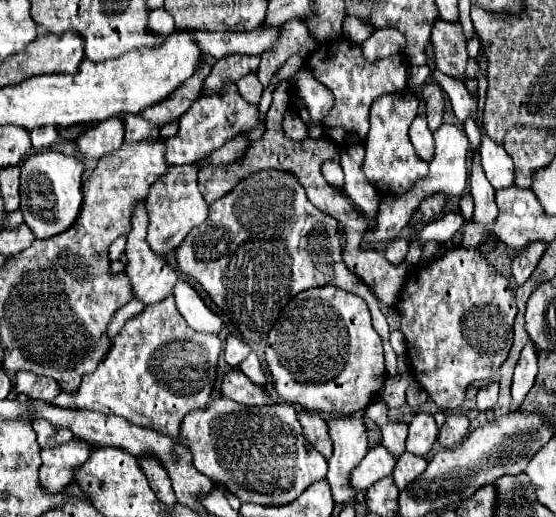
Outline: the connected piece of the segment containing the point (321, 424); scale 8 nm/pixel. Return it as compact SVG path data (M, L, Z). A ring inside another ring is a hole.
M306 410L298 412L298 420L302 420L302 430L306 440L318 450L322 452L326 458L332 456L332 442L330 442L330 434L328 434L328 424L324 418L320 418L318 414L310 414Z

